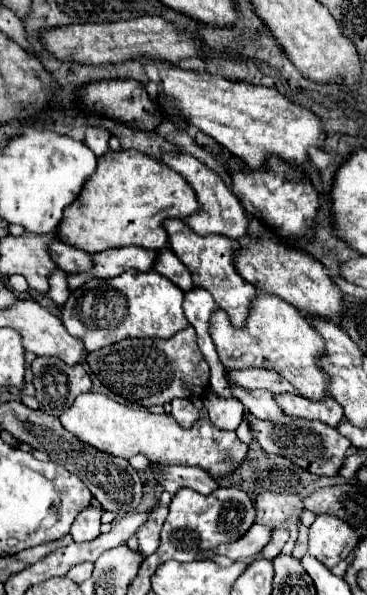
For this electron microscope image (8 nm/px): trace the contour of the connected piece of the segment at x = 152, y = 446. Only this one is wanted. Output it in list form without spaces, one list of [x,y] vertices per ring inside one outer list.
[[[84,392],[76,398],[76,402],[58,416],[60,424],[72,432],[80,442],[102,450],[106,454],[118,458],[132,458],[136,454],[144,454],[150,462],[162,464],[188,464],[200,466],[210,476],[218,478],[236,470],[236,466],[244,460],[248,446],[238,440],[236,432],[218,430],[208,418],[196,422],[190,430],[176,424],[172,416],[166,414],[152,414],[144,408],[132,404],[120,404],[106,394]]]

